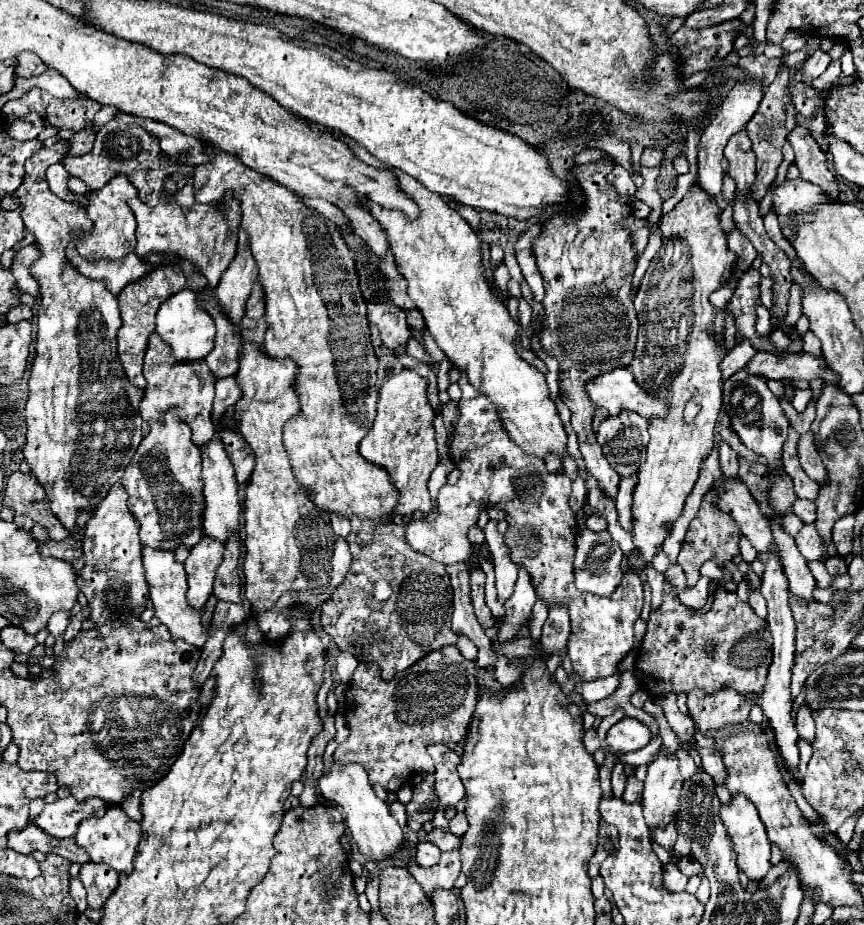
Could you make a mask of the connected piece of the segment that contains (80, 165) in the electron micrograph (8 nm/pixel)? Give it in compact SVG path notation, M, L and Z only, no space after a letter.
M108 121L96 135L94 147L90 153L80 155L80 157L66 157L62 163L66 171L86 183L90 191L102 189L112 175L124 173L132 185L140 193L140 201L148 207L156 205L168 205L168 203L178 203L184 211L194 205L194 175L190 165L172 165L172 163L162 163L160 157L160 147L156 137L152 137L148 131L136 125L118 125L116 121Z

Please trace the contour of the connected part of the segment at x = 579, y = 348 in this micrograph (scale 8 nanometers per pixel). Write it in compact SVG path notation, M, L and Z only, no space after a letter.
M608 159L600 163L578 165L572 171L584 189L586 209L572 215L554 215L550 221L546 221L542 225L540 239L534 241L532 251L546 287L546 297L542 301L546 309L546 321L540 341L542 347L560 363L560 389L564 393L562 399L572 411L572 429L578 435L586 469L596 477L602 493L614 499L620 475L608 465L596 441L592 431L592 415L596 405L582 389L586 379L630 363L638 333L630 281L636 267L634 251L630 235L618 227L618 223L632 213L632 207L618 203L616 191L606 181L610 171L612 163Z

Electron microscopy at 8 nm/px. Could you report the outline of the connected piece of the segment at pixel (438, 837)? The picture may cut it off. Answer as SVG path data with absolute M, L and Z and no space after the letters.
M434 829L428 833L428 841L432 841L434 845L438 845L442 851L452 851L460 845L460 837L452 835L450 831L440 831L440 829Z

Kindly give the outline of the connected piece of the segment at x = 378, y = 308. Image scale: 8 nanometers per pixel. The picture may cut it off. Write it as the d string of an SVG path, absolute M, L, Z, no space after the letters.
M374 299L366 301L366 307L368 307L368 321L378 327L382 343L392 349L406 347L406 341L410 337L406 311L390 301L374 301Z

